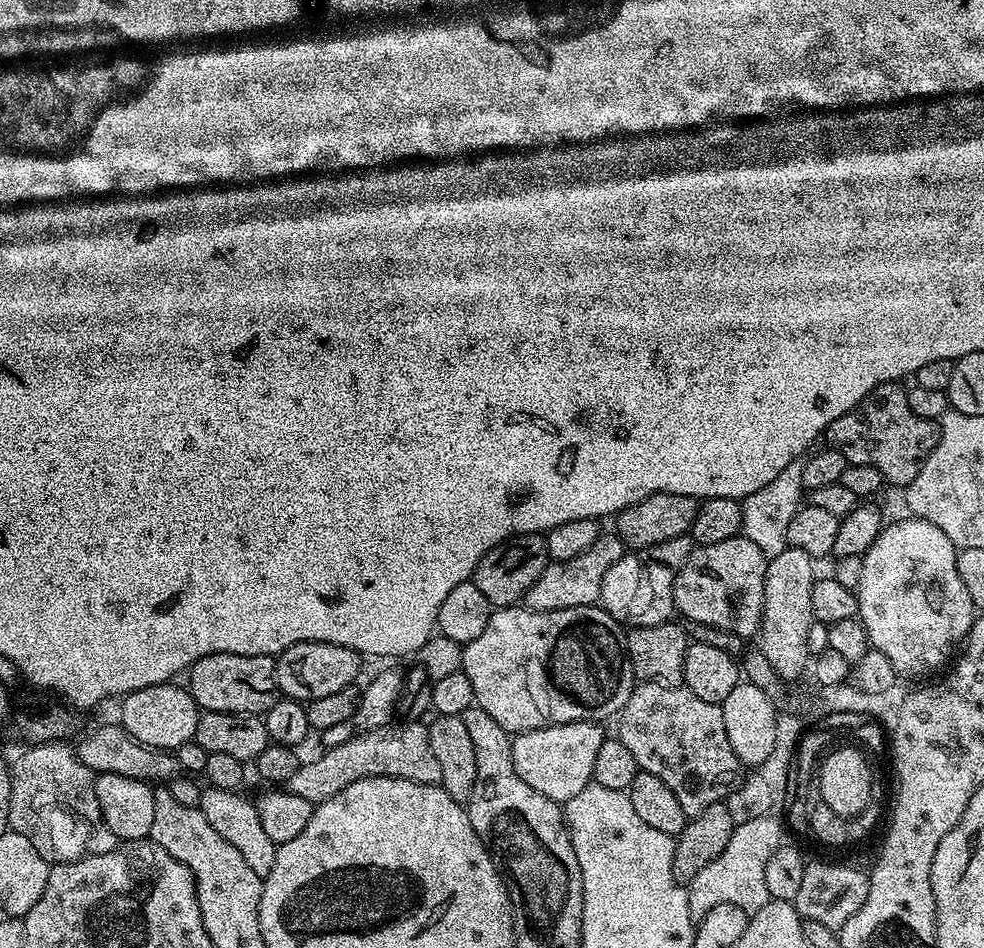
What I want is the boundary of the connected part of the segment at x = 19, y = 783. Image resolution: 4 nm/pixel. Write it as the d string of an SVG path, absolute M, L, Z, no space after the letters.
M68 742L33 744L25 747L25 752L11 761L12 785L10 786L10 810L8 822L11 831L22 834L34 842L34 850L42 854L49 865L65 864L81 860L86 855L97 856L114 850L117 846L116 835L102 818L96 793L97 773L91 772L80 760L77 749Z

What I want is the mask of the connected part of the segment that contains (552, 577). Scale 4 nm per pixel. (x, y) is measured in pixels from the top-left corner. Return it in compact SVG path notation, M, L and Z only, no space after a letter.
M605 531L598 538L598 542L594 542L594 546L586 550L586 554L578 554L578 558L570 558L570 562L565 564L548 563L546 570L542 570L542 578L538 578L534 586L530 586L523 603L533 612L595 605L600 598L602 578L606 578L606 570L610 570L610 566L614 566L614 562L618 562L618 558L622 558L625 551L624 544L615 531Z

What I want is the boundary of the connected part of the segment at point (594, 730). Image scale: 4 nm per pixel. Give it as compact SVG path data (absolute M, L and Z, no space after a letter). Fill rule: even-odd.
M575 720L572 724L550 724L546 728L535 728L529 732L517 732L512 736L512 761L514 770L526 786L534 786L538 794L557 802L567 802L587 784L593 783L594 761L602 742L606 739L601 725L594 720Z

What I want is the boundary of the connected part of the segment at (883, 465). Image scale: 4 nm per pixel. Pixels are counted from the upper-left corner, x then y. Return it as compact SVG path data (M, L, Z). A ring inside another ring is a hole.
M899 383L880 384L862 402L858 402L842 418L834 418L830 426L822 434L827 447L833 448L842 458L846 458L849 465L861 464L862 466L874 466L875 470L881 472L883 479L889 485L900 484L907 486L918 478L926 458L934 450L934 446L940 440L940 429L935 420L920 420L914 410L910 410L908 393Z

